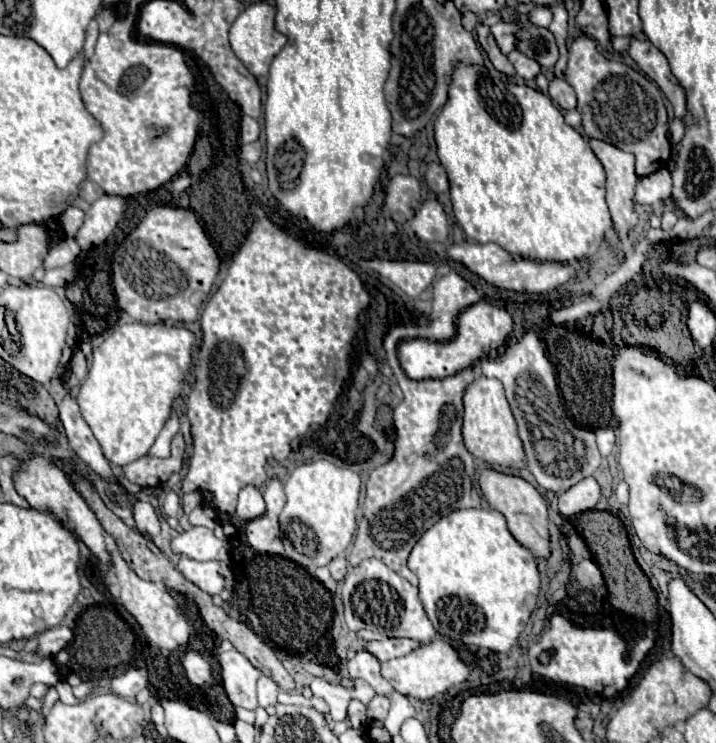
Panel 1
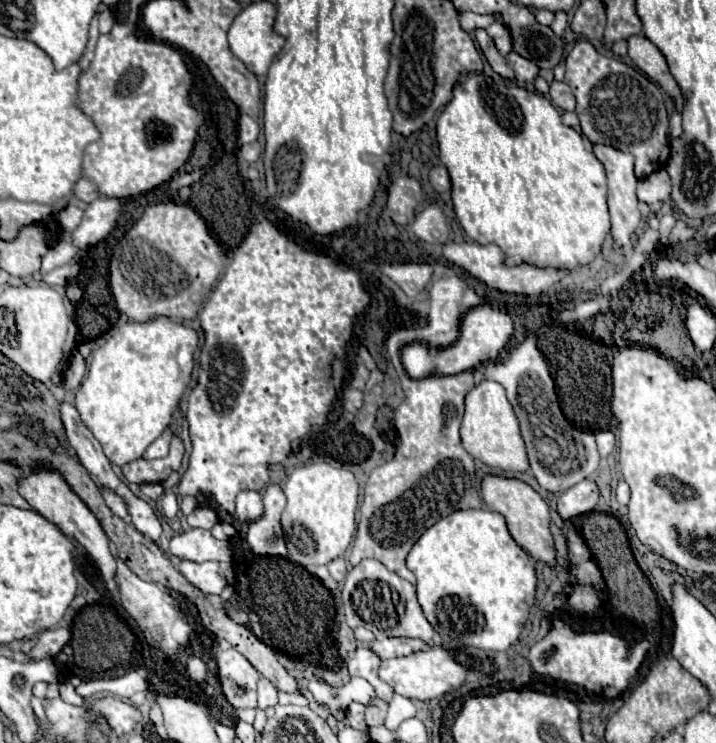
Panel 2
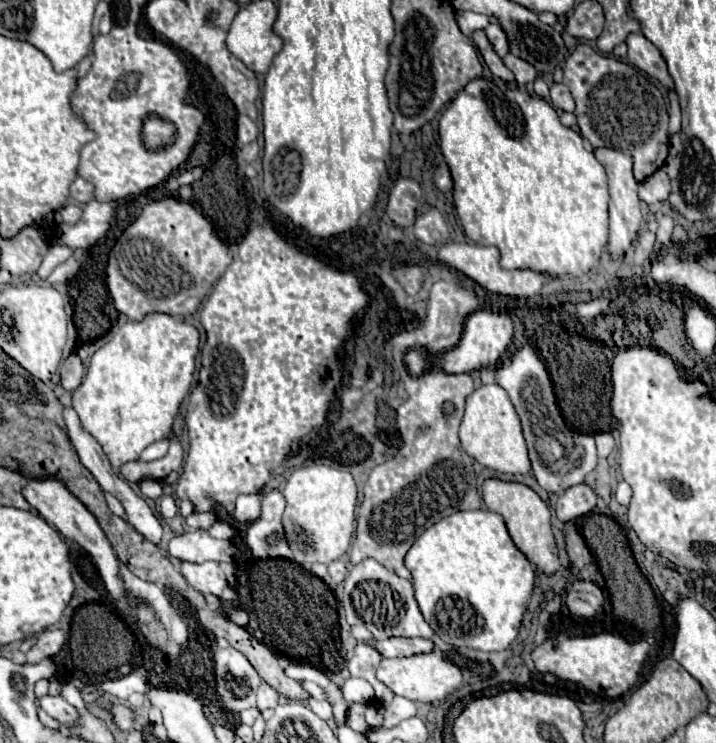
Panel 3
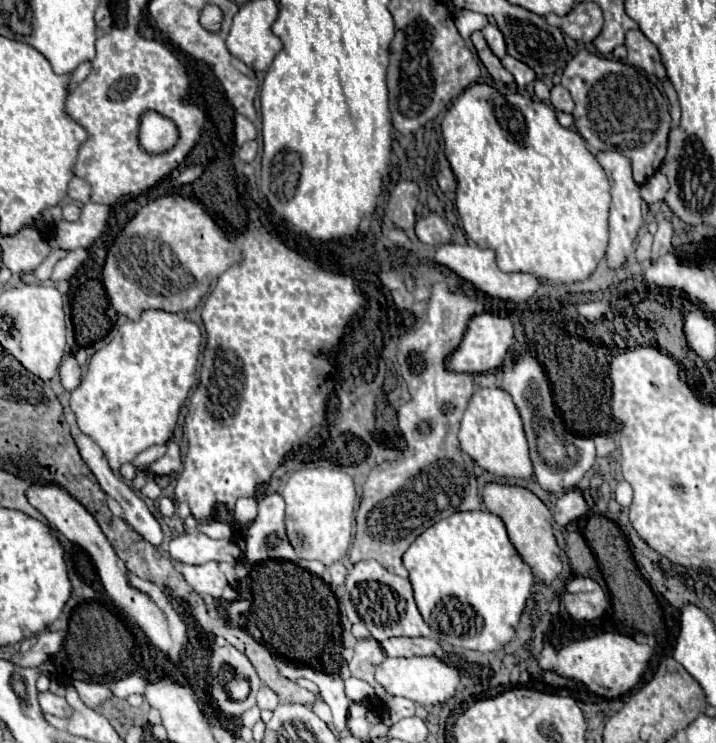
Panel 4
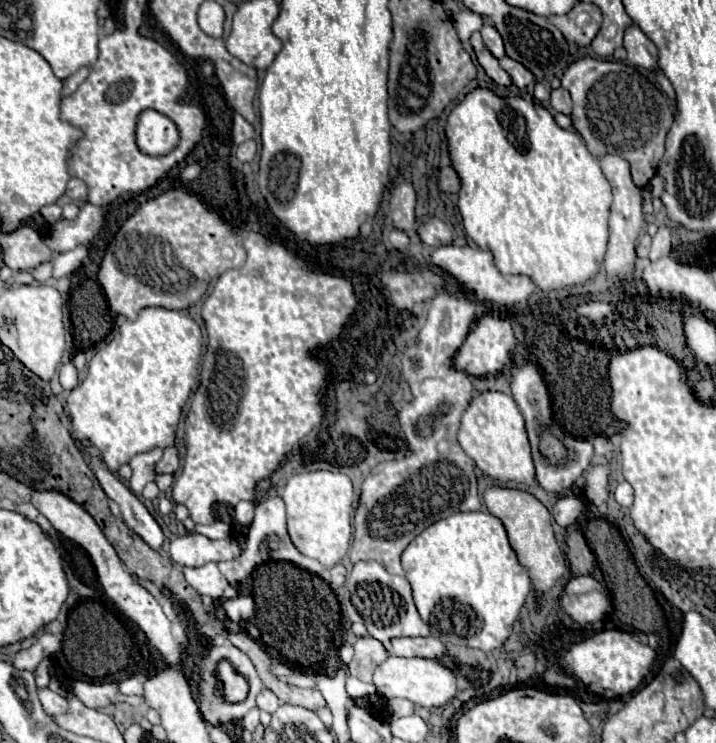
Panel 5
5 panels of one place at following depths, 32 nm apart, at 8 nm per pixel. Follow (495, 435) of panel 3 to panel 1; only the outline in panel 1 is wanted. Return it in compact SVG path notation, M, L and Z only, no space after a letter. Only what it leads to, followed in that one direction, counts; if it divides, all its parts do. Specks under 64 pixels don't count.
M480 376L474 380L464 394L464 424L462 424L462 438L466 450L488 462L488 464L498 464L504 468L526 468L524 462L524 448L522 440L518 436L518 426L512 416L510 404L504 396L504 388L498 380Z

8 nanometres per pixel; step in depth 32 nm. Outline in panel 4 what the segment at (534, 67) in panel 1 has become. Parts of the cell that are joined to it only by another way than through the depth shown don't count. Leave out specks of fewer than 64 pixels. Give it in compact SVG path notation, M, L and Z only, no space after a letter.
M504 56L500 62L502 62L502 66L514 76L514 82L518 84L518 88L524 88L524 86L528 86L530 82L534 82L536 74L534 74L532 68L528 68L526 64L520 64L520 60L512 60L512 56Z

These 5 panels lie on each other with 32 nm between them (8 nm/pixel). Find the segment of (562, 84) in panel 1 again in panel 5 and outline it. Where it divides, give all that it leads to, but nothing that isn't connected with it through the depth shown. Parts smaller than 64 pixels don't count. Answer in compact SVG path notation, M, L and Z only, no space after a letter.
M556 88L552 90L552 96L550 96L550 104L556 112L562 112L566 116L570 116L572 112L572 98L570 98L570 92L564 90L564 88Z

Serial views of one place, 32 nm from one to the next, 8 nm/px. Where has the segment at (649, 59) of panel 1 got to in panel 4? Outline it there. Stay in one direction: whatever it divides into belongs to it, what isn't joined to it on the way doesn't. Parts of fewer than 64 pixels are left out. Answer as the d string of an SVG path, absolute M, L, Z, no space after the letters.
M628 30L624 46L628 50L628 62L632 66L638 66L650 74L656 74L658 78L666 78L658 48L640 30Z

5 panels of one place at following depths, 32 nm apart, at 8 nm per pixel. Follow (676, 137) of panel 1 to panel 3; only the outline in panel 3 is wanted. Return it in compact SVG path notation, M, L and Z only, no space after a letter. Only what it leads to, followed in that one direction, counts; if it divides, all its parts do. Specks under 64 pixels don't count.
M674 90L668 91L669 99L669 132L670 135L680 132L681 130L681 108L677 93Z

